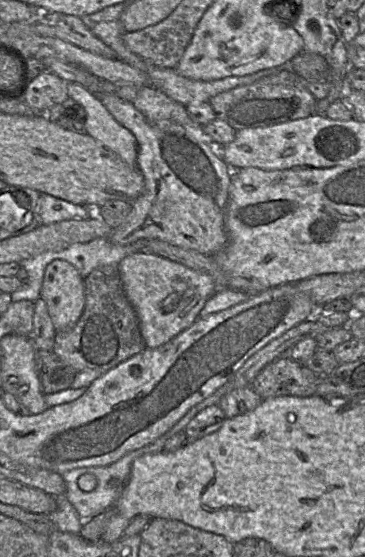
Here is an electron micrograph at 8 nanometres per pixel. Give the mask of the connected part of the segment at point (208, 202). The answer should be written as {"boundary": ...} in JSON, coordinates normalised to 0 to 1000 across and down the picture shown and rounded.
{"boundary":[[[296,167],[252,169],[282,185],[282,189],[296,196],[296,199],[307,205],[307,208],[321,215],[323,221],[356,233],[370,244],[375,251],[375,298],[395,318],[395,338],[386,348],[359,363],[359,381],[329,406],[310,411],[296,427],[299,433],[315,440],[356,440],[381,429],[430,429],[471,438],[477,442],[534,449],[562,458],[589,458],[595,452],[608,449],[625,431],[616,409],[616,381],[627,359],[630,300],[600,278],[586,259],[578,253],[553,253],[548,250],[540,250],[537,246],[515,239],[504,228],[482,221],[471,221],[458,226],[414,224],[403,217],[397,208],[381,197],[375,197],[362,185],[337,180],[315,171]]]}

